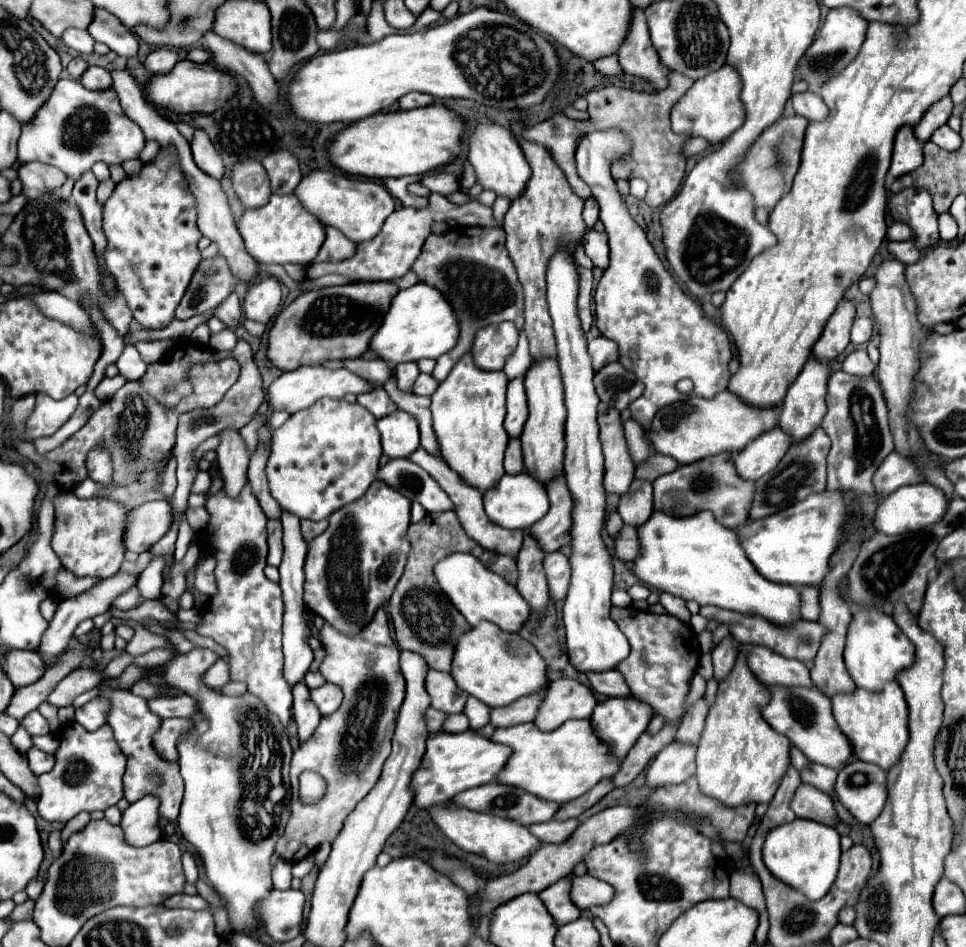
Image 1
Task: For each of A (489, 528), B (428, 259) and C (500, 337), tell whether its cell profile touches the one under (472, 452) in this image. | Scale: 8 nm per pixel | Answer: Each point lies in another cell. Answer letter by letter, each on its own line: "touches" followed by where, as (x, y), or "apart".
A: touches (459, 476)
B: touches (454, 366)
C: touches (481, 368)

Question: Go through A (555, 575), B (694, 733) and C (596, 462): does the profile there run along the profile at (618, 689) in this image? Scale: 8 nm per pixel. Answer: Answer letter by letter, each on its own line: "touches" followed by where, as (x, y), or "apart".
A: apart
B: apart
C: touches (600, 671)

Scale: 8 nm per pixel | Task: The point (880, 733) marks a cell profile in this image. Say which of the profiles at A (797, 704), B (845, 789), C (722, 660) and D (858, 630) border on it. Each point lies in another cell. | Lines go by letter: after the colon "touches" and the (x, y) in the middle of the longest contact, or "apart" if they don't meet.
A: touches (840, 729)
B: touches (872, 764)
C: apart
D: touches (875, 693)

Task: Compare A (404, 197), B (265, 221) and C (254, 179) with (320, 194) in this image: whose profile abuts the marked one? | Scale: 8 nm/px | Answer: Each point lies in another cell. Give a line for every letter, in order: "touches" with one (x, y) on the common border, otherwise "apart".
A: touches (389, 192)
B: touches (307, 210)
C: apart

